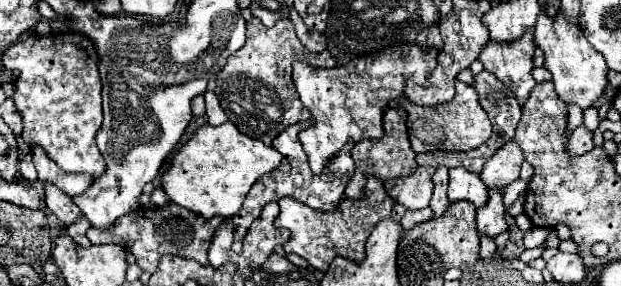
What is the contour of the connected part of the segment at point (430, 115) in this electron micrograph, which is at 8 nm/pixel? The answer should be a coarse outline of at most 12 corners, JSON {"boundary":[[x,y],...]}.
{"boundary":[[458,79],[444,105],[398,105],[416,153],[468,151],[492,135],[478,95]]}

